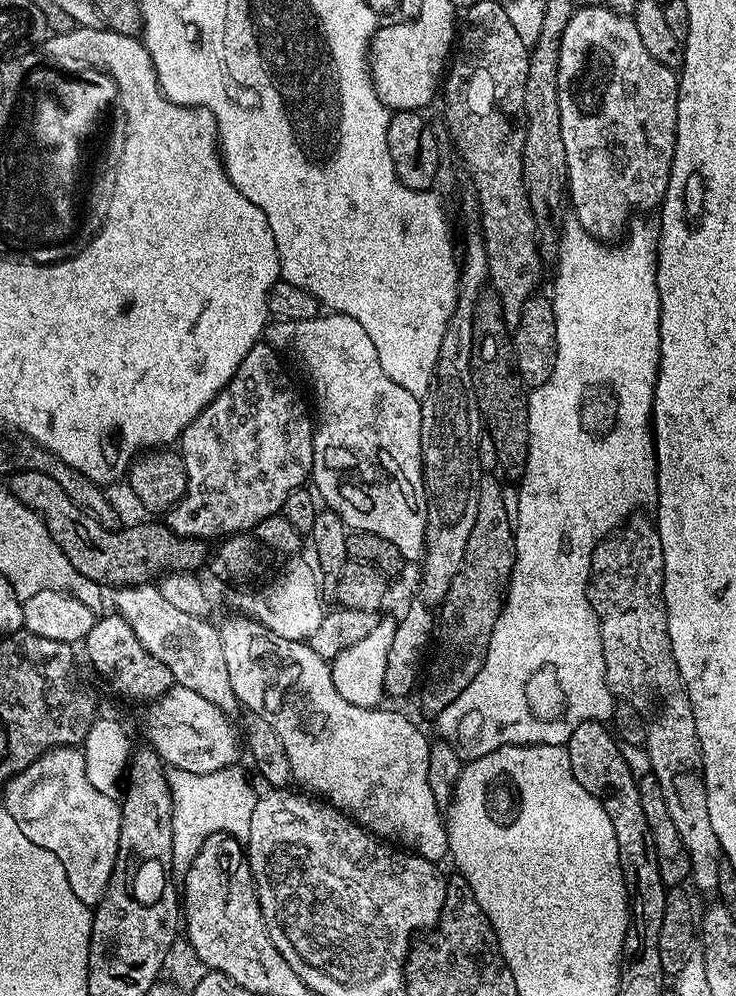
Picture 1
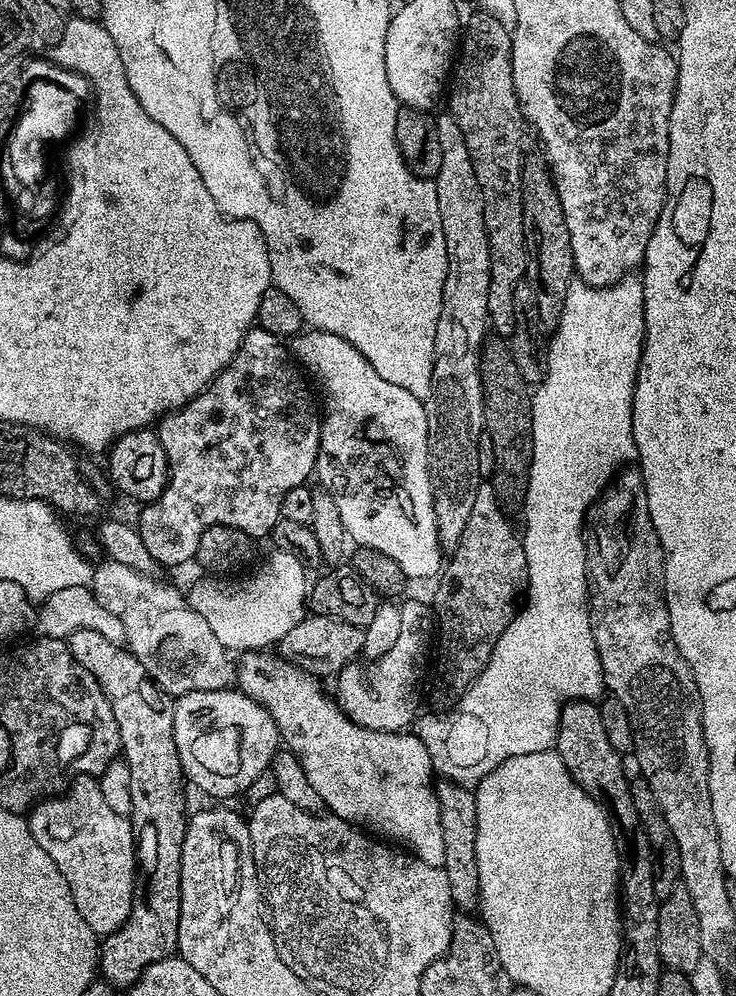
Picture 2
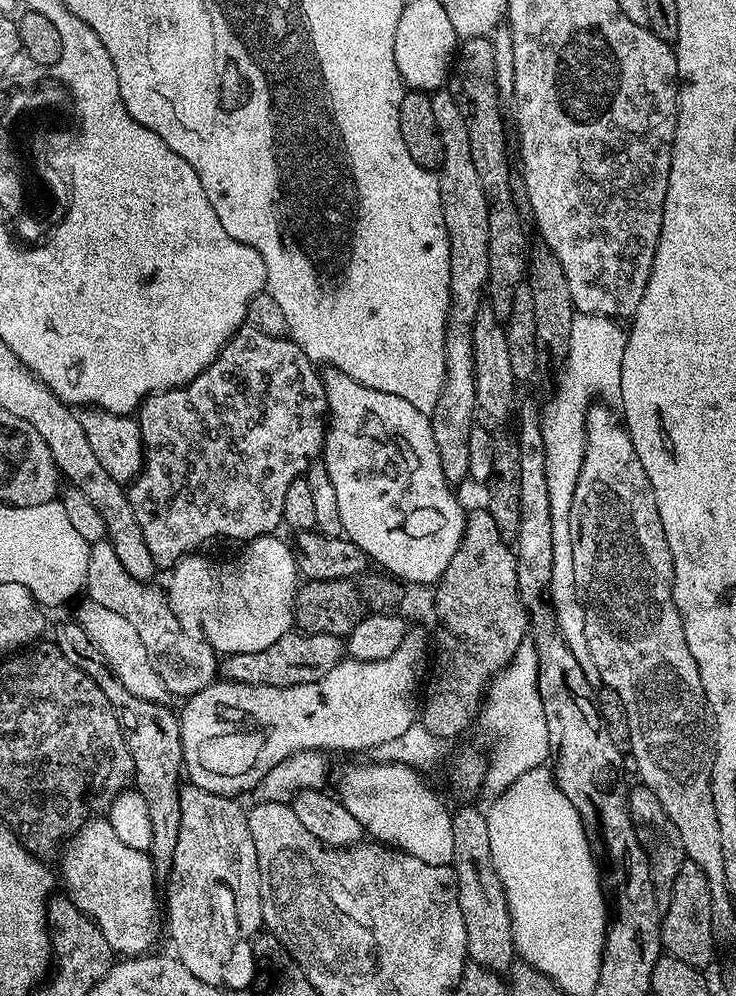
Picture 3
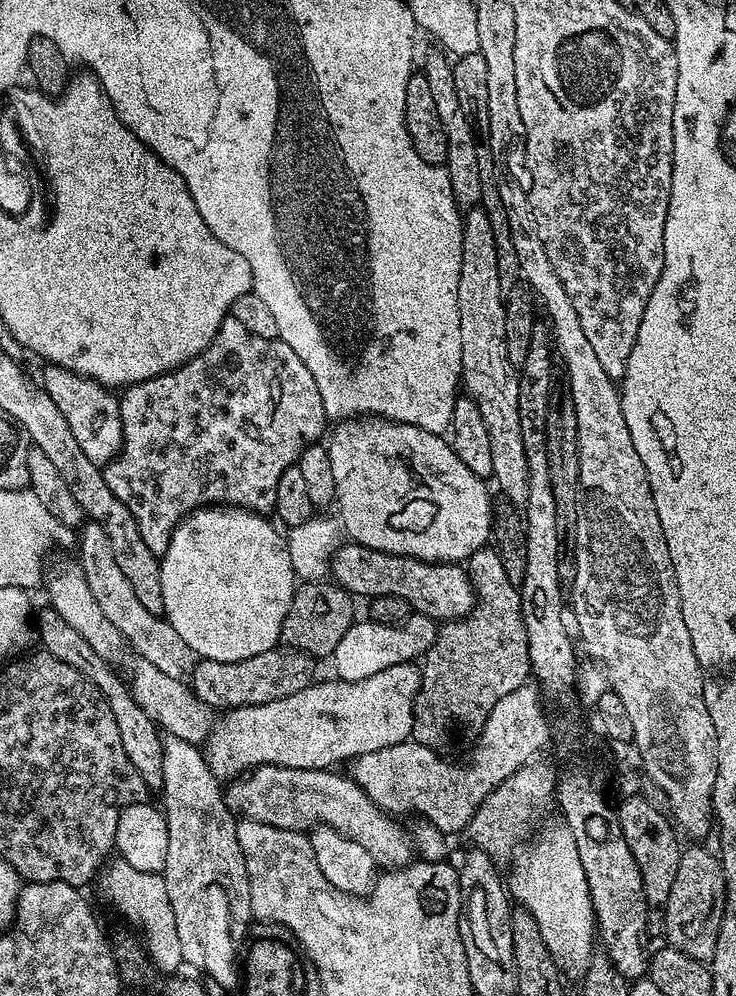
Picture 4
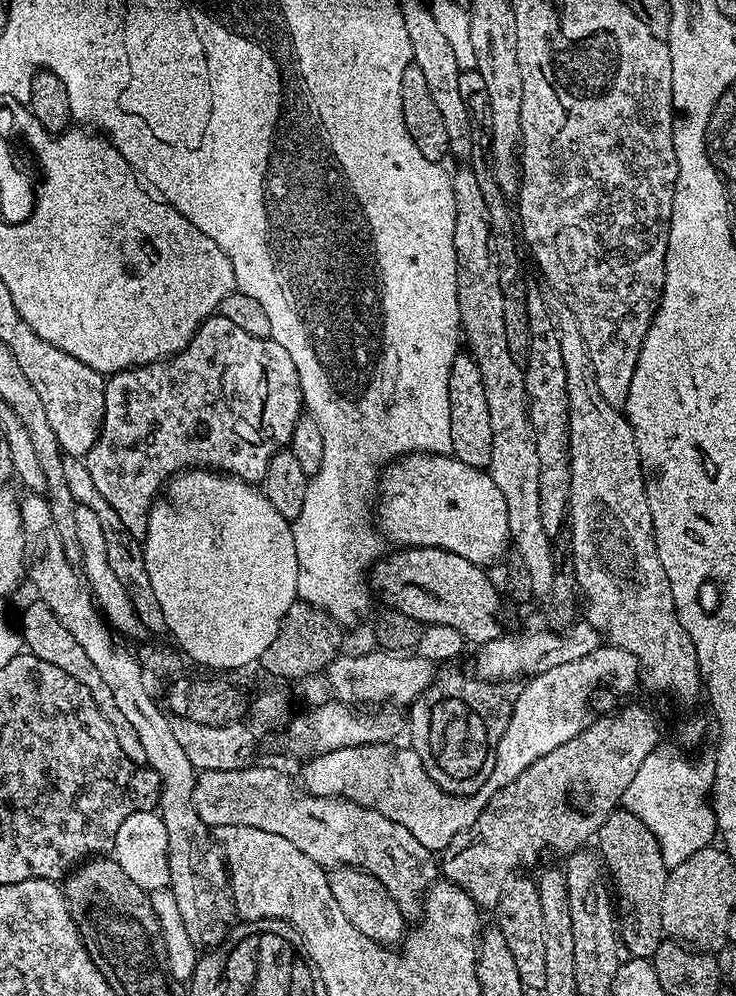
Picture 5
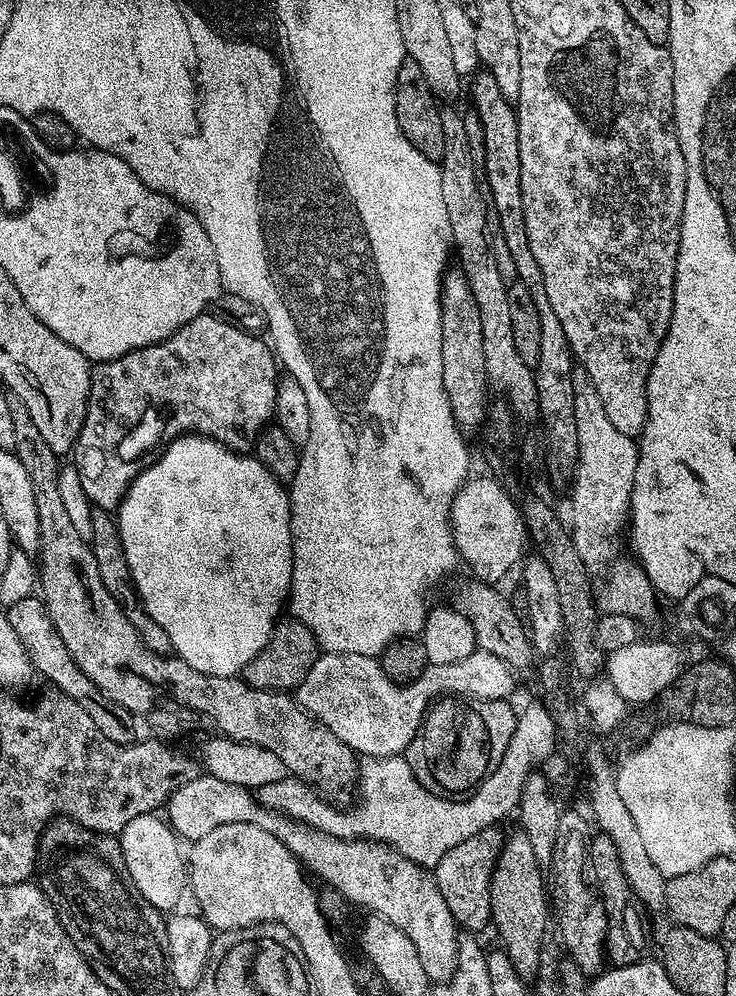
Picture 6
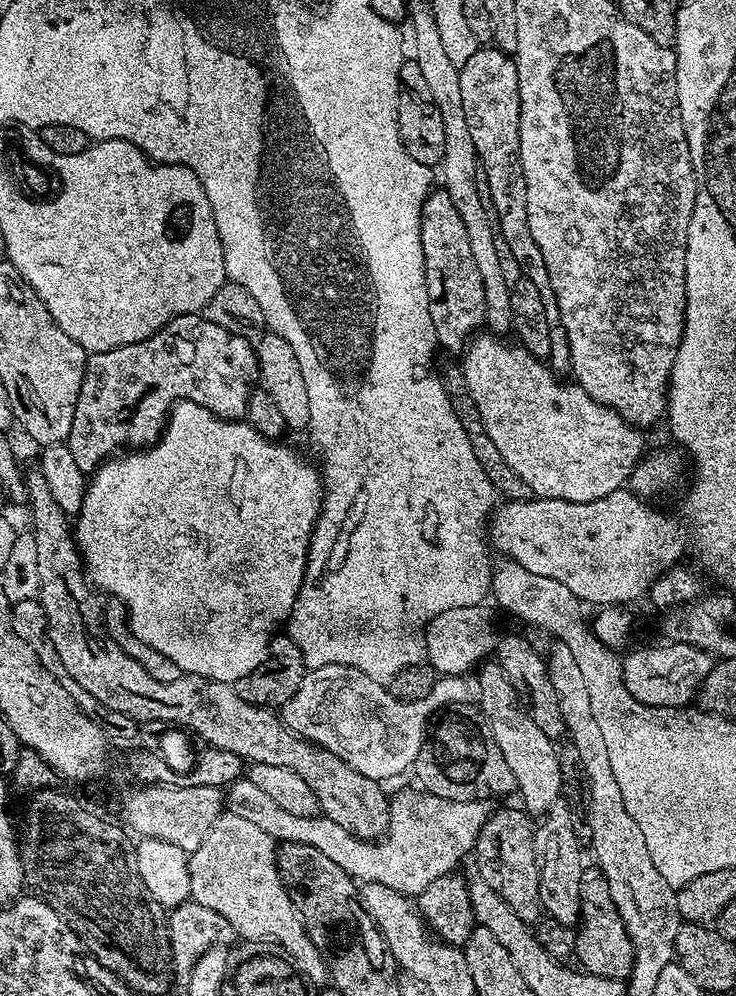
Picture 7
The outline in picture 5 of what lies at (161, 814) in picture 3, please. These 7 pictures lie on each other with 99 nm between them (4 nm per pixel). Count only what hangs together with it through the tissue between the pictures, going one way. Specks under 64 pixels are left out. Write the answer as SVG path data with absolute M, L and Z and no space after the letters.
M39 598L33 599L33 604L25 606L24 613L20 616L20 624L18 620L18 631L22 637L23 647L27 651L42 658L42 662L50 662L50 666L58 666L58 670L66 670L70 678L78 678L78 682L82 682L82 686L90 690L94 702L104 711L110 726L114 726L114 738L118 738L118 746L122 746L122 754L126 754L126 758L130 758L135 764L147 765L146 750L142 750L142 741L138 739L134 726L123 716L122 710L118 710L118 702L114 702L114 694L110 694L110 686L106 686L102 674L98 674L98 666L90 662L86 650L78 646L74 634L70 634L70 630L66 630L66 626L62 626L62 622L54 618L54 610L50 610L50 606L43 604Z

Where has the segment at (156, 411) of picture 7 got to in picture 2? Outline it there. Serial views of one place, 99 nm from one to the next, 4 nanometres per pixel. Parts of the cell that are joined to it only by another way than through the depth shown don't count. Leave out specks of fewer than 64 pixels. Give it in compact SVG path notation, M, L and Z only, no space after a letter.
M254 326L244 335L244 341L238 346L234 358L221 370L214 379L209 382L207 388L199 392L189 404L183 404L175 412L169 412L158 424L158 435L162 442L162 450L166 450L168 459L168 485L166 490L157 500L151 500L149 504L143 505L144 517L138 523L138 531L146 550L165 569L176 568L179 564L195 561L198 550L199 539L210 526L232 526L242 530L248 536L260 538L267 537L274 529L275 524L282 519L282 498L290 494L298 486L308 484L313 479L316 471L316 459L320 449L320 425L322 423L322 412L318 407L318 400L312 397L312 392L308 389L308 384L304 381L305 373L295 356L292 355L289 345L282 342L281 337L270 334L266 329Z

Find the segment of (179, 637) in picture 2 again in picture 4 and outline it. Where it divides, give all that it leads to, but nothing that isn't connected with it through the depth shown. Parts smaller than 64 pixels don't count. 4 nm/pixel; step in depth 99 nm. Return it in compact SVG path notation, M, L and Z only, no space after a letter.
M91 522L85 523L79 529L78 535L80 535L78 563L86 574L86 583L90 585L102 614L106 614L106 618L110 618L110 622L118 626L121 635L130 648L136 651L135 655L139 659L154 662L154 666L158 666L162 674L170 674L170 678L184 680L191 677L198 661L196 653L190 650L190 646L186 646L186 642L182 642L182 638L178 638L178 630L170 626L167 618L150 614L150 610L146 610L146 606L138 602L130 582L126 582L118 562L114 562L114 550L110 550L110 538L106 538L102 526Z

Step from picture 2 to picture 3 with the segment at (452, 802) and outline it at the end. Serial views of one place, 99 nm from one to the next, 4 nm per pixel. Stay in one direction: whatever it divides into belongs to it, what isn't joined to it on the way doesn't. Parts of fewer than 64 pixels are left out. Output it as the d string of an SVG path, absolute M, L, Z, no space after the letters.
M460 808L452 812L454 830L454 858L452 869L456 871L458 906L462 906L462 922L466 922L466 942L473 965L489 969L497 974L511 969L514 963L512 947L512 923L508 903L498 882L494 862L490 858L490 826L488 817L476 808Z

